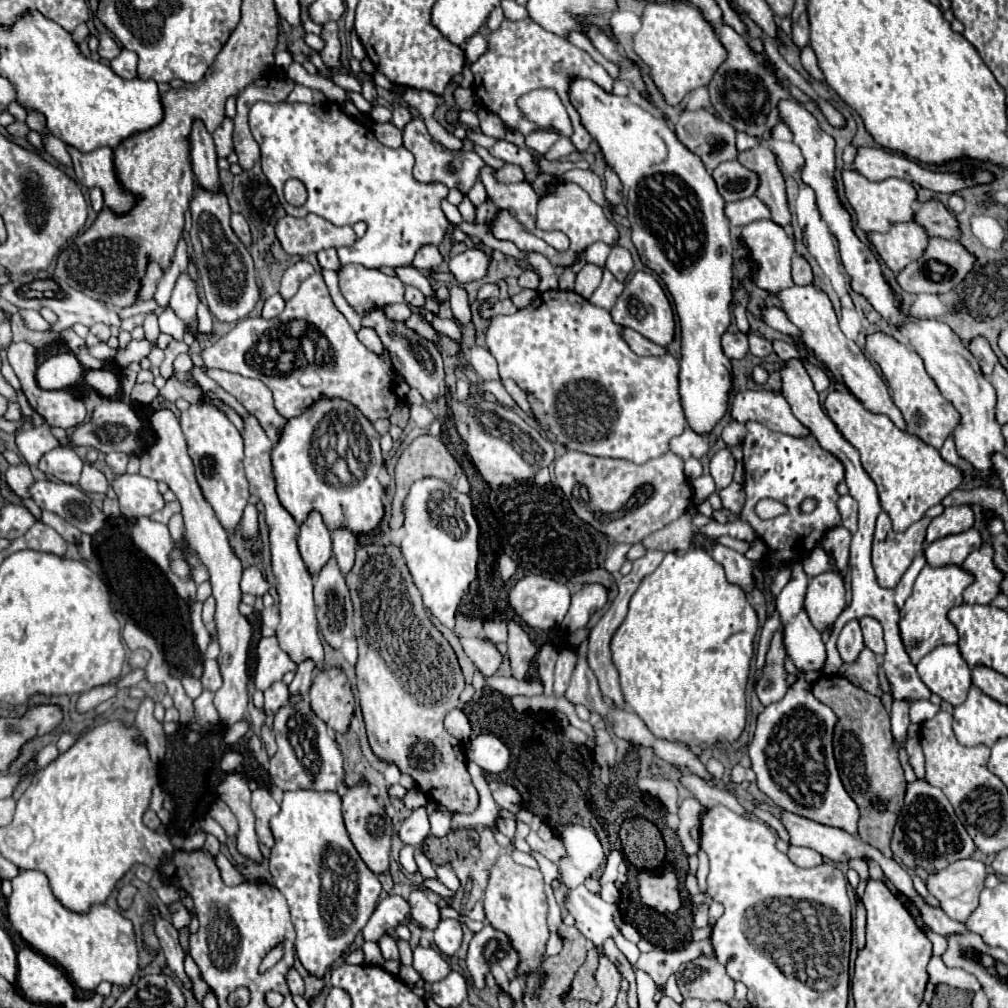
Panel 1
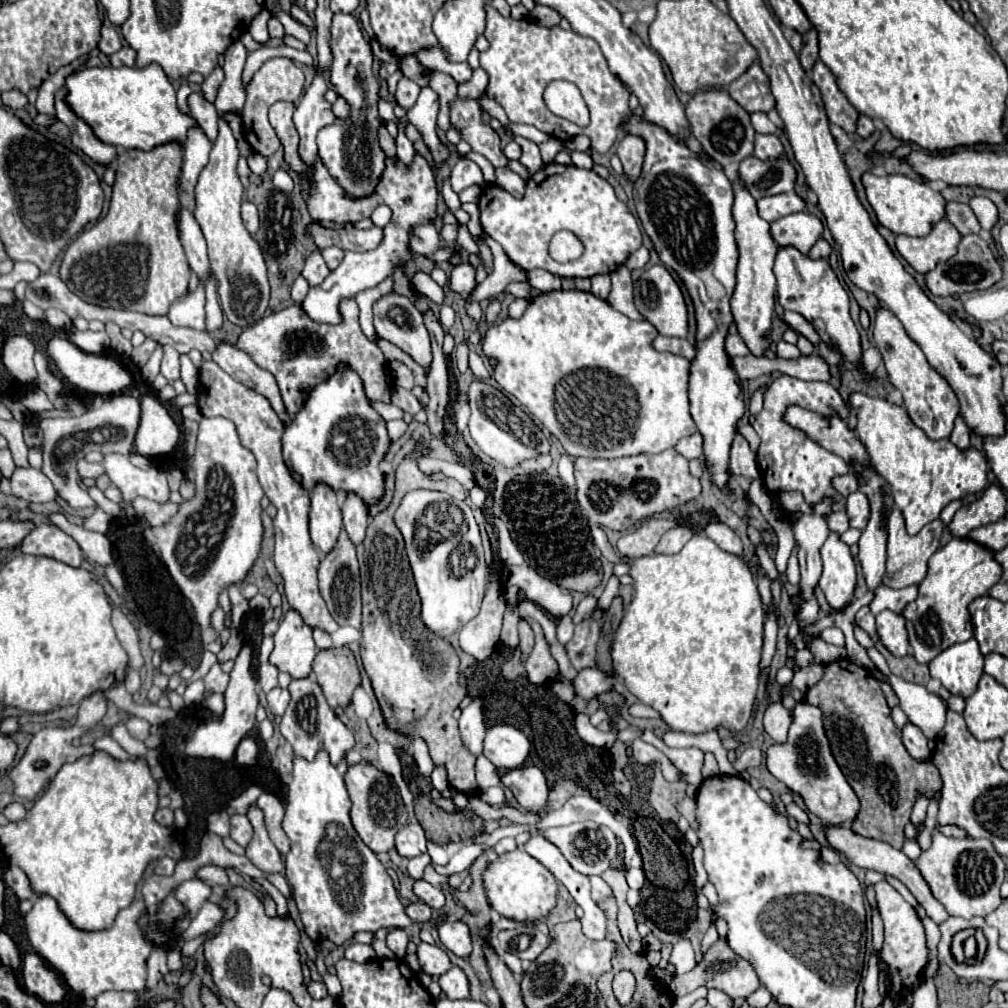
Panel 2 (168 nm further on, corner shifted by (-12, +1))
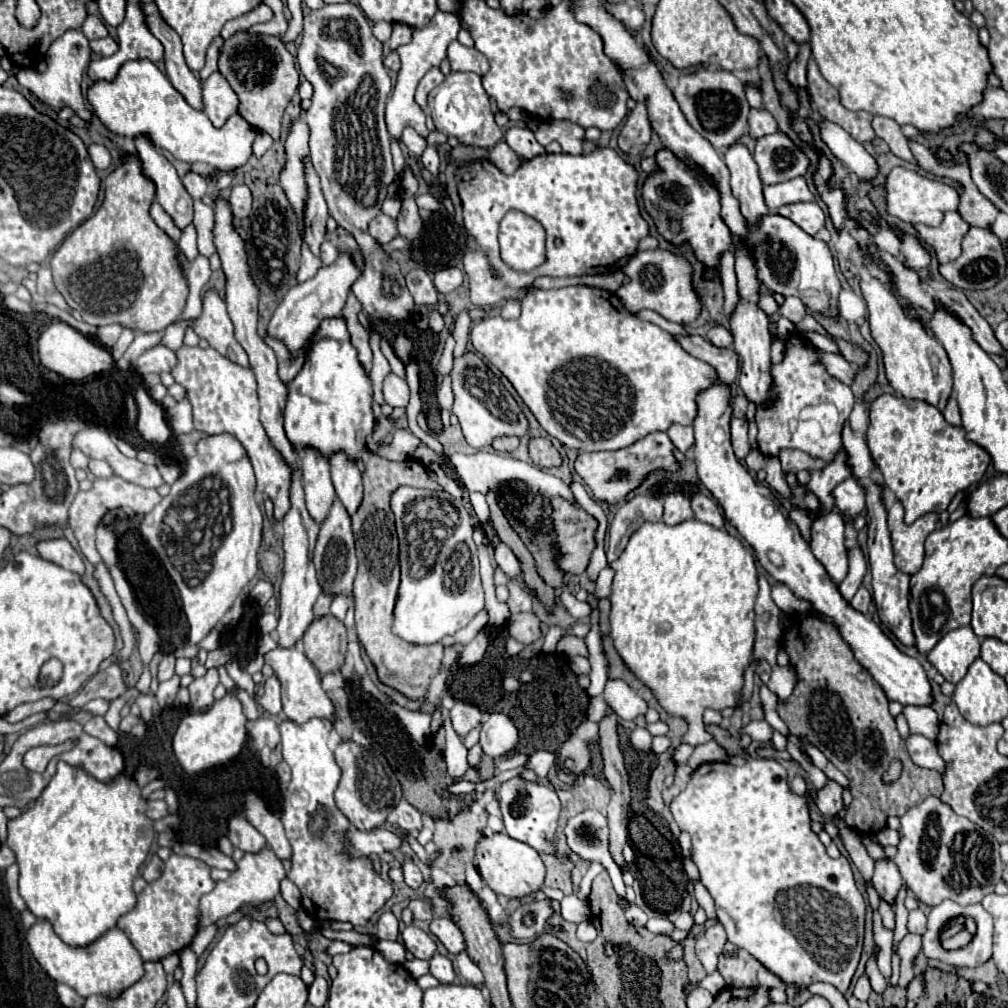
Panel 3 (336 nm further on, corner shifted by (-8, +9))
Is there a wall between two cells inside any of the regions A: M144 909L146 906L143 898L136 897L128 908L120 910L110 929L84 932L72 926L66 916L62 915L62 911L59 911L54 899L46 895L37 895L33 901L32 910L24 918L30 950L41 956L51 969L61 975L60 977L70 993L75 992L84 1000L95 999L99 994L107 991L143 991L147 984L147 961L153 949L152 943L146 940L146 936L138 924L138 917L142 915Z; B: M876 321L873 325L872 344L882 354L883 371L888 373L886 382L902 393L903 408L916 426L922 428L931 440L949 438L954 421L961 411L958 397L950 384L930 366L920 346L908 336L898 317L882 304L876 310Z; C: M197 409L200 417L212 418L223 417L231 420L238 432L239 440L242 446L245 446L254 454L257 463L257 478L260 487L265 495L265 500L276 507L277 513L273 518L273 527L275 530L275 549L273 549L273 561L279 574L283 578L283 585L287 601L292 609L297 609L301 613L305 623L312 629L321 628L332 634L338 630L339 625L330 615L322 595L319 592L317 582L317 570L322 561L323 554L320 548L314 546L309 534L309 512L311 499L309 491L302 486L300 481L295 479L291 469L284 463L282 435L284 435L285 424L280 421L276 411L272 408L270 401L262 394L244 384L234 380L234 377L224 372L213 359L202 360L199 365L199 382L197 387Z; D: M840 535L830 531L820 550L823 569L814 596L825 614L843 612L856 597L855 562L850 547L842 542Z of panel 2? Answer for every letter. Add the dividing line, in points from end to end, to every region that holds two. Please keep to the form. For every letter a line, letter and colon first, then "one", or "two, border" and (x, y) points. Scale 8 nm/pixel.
A: one
B: one
C: one
D: two, border (819, 585), (818, 587), (825, 595), (825, 599), (832, 606), (840, 607), (849, 602)

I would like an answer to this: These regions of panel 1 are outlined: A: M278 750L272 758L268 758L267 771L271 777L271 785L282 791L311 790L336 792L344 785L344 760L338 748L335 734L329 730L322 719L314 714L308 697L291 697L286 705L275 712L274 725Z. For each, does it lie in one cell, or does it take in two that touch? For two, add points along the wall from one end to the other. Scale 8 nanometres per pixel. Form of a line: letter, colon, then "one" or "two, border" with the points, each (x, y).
A: one

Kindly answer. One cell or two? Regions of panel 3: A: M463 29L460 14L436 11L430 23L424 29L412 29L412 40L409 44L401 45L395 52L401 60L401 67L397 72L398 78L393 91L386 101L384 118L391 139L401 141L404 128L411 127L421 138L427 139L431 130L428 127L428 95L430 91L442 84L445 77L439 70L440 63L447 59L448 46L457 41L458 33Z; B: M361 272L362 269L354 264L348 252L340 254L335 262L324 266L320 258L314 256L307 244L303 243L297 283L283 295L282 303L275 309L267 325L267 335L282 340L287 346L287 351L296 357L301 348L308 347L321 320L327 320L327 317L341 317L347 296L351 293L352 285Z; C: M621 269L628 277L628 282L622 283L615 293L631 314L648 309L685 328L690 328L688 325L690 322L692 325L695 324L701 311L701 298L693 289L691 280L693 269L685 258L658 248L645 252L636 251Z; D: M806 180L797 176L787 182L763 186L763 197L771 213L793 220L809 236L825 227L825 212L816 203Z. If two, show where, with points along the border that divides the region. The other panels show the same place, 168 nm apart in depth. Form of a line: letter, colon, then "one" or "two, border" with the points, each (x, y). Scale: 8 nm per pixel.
A: two, border (438, 67), (432, 67), (419, 80), (414, 90), (414, 100), (426, 110)
B: two, border (322, 266), (314, 275), (297, 283)
C: one
D: two, border (814, 201), (804, 200), (787, 203), (782, 205), (776, 212)

